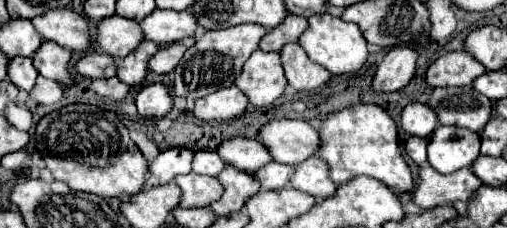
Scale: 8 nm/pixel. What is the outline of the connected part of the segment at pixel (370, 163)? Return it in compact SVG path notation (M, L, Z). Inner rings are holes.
M359 103L337 113L329 113L321 121L317 131L321 137L319 141L321 151L317 151L317 157L329 163L331 181L335 185L357 175L369 175L385 183L389 189L399 189L399 191L413 189L411 171L401 157L397 127L383 107L373 103Z

